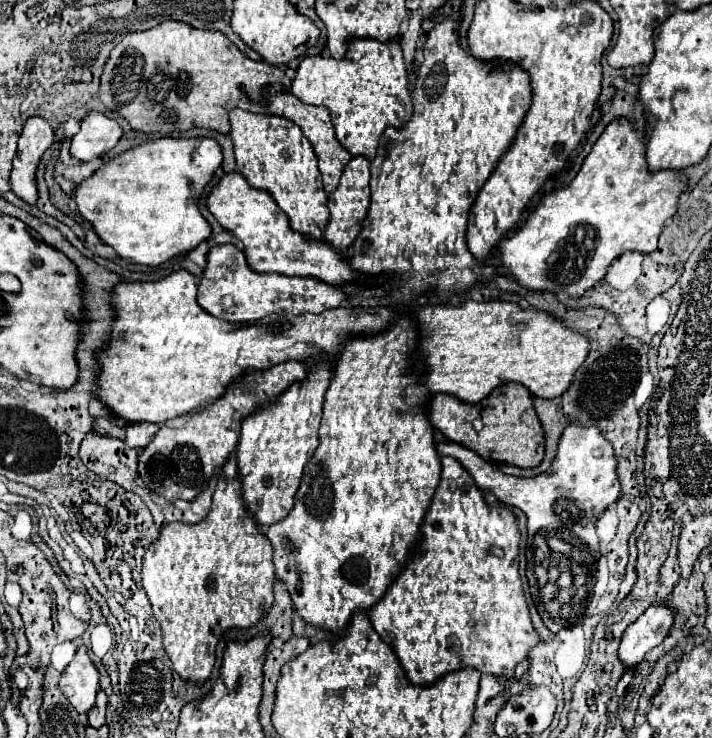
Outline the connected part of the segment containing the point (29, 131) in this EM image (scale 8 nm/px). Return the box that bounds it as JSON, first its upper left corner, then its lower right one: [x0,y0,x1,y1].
[10,117,54,205]

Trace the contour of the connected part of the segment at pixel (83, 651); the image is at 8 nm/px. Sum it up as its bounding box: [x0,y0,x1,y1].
[58,645,98,713]

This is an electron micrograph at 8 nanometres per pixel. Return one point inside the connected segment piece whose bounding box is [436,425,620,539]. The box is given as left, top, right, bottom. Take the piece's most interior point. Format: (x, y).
(581, 482)

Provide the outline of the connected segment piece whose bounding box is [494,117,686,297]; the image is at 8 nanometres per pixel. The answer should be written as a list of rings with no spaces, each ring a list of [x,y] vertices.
[[[624,117],[608,123],[604,133],[598,137],[592,151],[584,159],[582,169],[578,171],[574,181],[568,187],[542,197],[540,205],[528,211],[526,223],[498,243],[498,251],[494,255],[502,259],[502,273],[528,291],[548,291],[556,295],[566,293],[568,297],[582,297],[588,289],[604,279],[612,261],[618,259],[624,251],[652,253],[656,249],[656,241],[662,233],[664,223],[676,213],[676,201],[686,187],[686,177],[676,171],[648,173],[644,149],[646,147],[642,135],[638,135],[638,131],[630,127]]]

